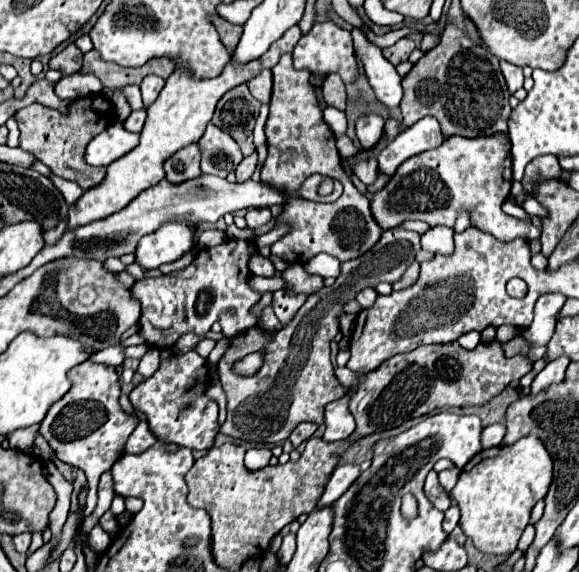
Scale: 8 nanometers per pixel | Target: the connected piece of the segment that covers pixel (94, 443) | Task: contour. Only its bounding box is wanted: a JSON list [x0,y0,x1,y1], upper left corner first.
[39,361,137,515]

